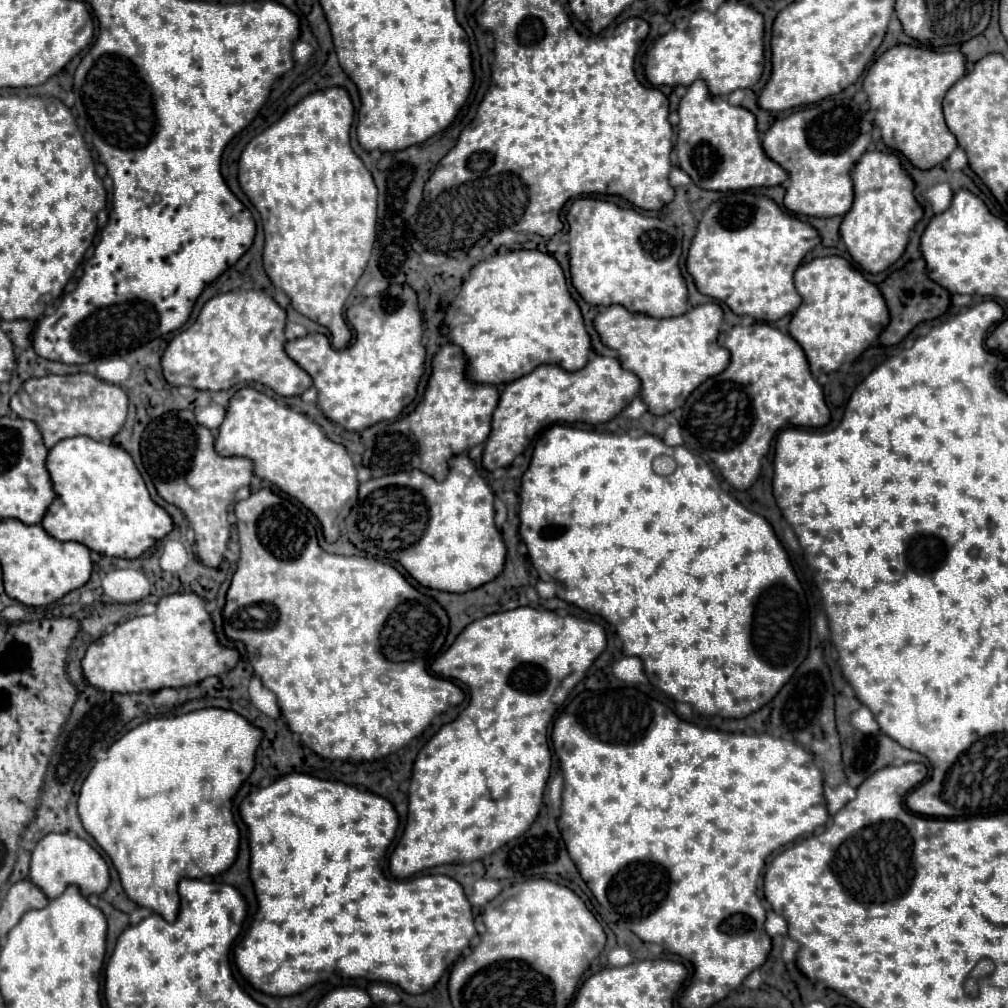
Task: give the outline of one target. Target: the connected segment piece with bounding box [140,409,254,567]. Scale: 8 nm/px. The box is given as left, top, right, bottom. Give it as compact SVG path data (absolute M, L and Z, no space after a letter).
M170 411L154 419L142 435L142 461L148 469L158 493L172 505L180 507L196 531L196 553L208 567L218 567L224 561L224 551L230 541L228 507L236 493L250 485L254 475L252 461L246 457L224 457L214 449L214 435L200 425L192 411Z

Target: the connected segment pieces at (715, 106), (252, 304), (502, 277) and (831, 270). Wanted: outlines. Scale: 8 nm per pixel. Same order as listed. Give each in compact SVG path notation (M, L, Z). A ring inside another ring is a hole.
M694 81L688 87L688 93L680 101L678 115L680 115L680 125L678 125L680 133L678 133L676 153L678 153L680 169L684 169L698 187L712 189L712 191L738 191L738 189L774 187L774 185L786 183L788 173L766 155L760 143L758 129L756 129L756 117L748 109L730 105L726 99L712 95L704 81Z
M238 289L238 291L220 293L202 307L194 325L190 325L186 331L178 333L170 341L170 345L162 355L164 377L170 385L176 387L188 385L206 391L222 391L242 381L256 381L270 387L278 395L288 395L288 397L302 395L308 387L312 387L312 377L286 355L284 327L286 327L286 311L268 293L258 289Z
M510 251L506 255L488 257L474 265L470 279L464 281L460 293L448 305L444 323L448 329L448 339L460 345L468 355L466 373L474 383L490 383L502 387L544 363L562 365L566 371L578 371L588 363L592 349L582 311L568 291L566 275L560 263L542 251Z
M820 257L800 265L794 273L794 283L802 295L802 305L790 321L790 335L804 349L814 377L836 371L846 361L854 361L890 323L880 289L866 281L844 257Z

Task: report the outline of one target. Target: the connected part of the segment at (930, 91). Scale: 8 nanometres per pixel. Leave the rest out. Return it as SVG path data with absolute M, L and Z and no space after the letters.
M896 45L880 55L864 77L864 91L882 131L882 141L904 153L918 169L932 169L948 159L958 141L944 121L942 99L964 73L966 61L960 51L936 53L914 45Z

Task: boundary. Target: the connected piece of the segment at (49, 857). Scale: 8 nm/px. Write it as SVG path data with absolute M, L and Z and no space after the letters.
M48 833L44 839L38 841L36 849L32 851L30 861L30 881L34 881L50 899L64 893L68 885L78 885L82 893L102 895L110 885L110 867L106 859L84 839L72 833Z

